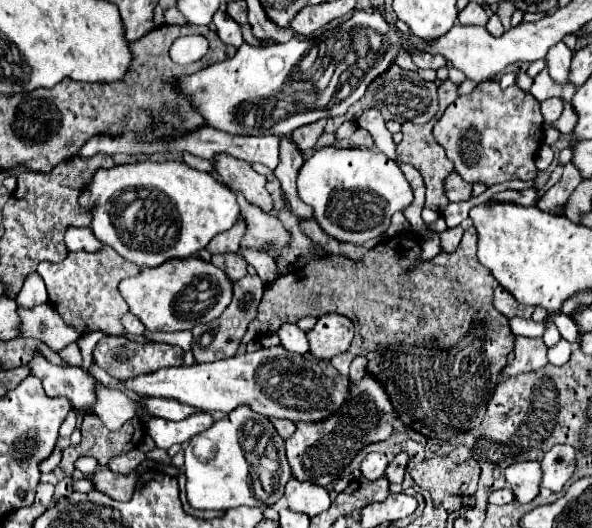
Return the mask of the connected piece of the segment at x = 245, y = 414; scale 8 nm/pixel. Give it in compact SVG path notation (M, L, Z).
M238 406L218 422L214 422L208 430L196 434L184 448L186 464L184 464L184 474L186 474L186 498L188 504L196 510L230 510L236 506L260 506L260 502L254 498L250 480L248 480L248 462L244 458L244 448L240 444L240 430L250 422L260 422L266 428L266 434L272 438L278 462L280 464L278 484L287 484L292 477L291 468L288 464L284 440L278 436L270 420L262 414L252 412L248 406Z

